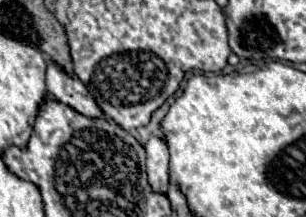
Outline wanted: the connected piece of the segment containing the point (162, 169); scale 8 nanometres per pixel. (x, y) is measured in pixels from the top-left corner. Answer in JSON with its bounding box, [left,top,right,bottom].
[147,135,169,193]

